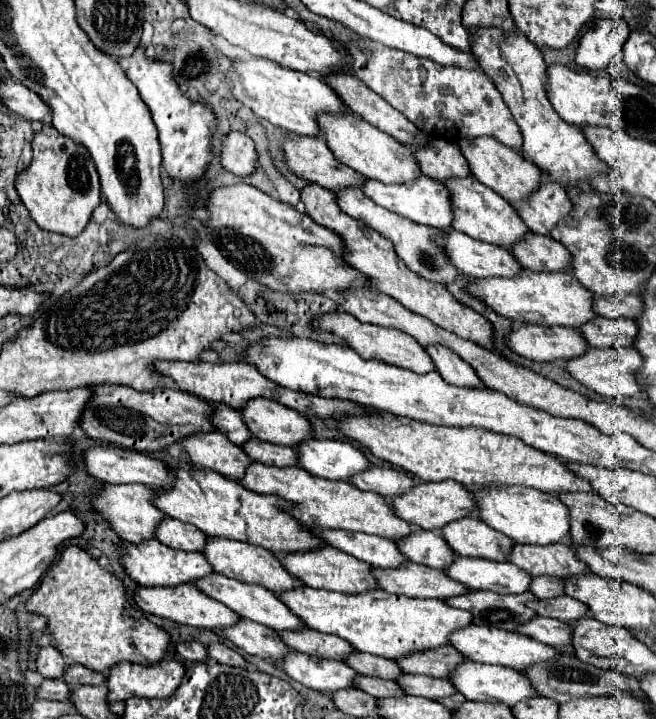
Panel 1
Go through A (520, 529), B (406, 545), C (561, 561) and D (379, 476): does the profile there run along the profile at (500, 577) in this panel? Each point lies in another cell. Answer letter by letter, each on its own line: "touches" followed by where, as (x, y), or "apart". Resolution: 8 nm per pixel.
A: apart
B: touches (452, 563)
C: touches (520, 568)
D: apart

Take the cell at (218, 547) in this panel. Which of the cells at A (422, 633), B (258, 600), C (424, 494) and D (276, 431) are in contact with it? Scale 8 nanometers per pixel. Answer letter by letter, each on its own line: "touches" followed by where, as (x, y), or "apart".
A: touches (290, 589)
B: touches (247, 582)
C: apart
D: apart

